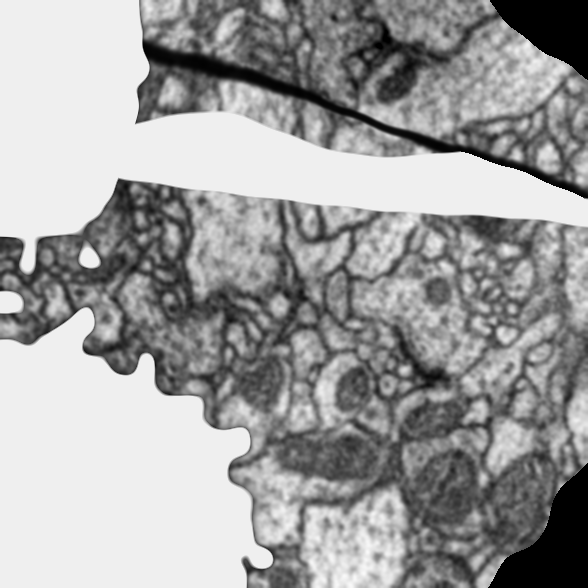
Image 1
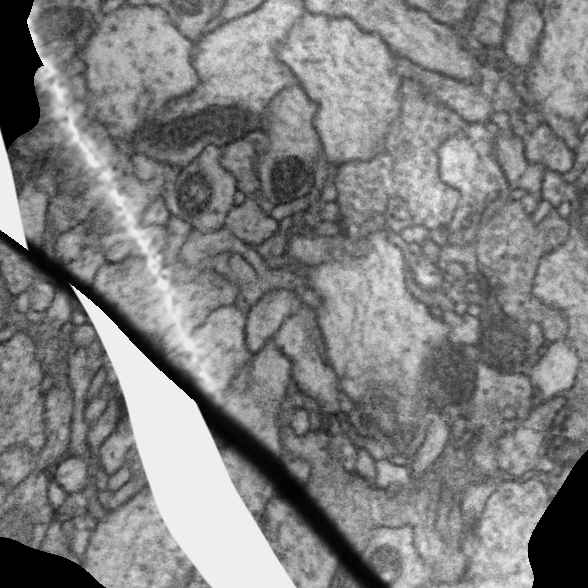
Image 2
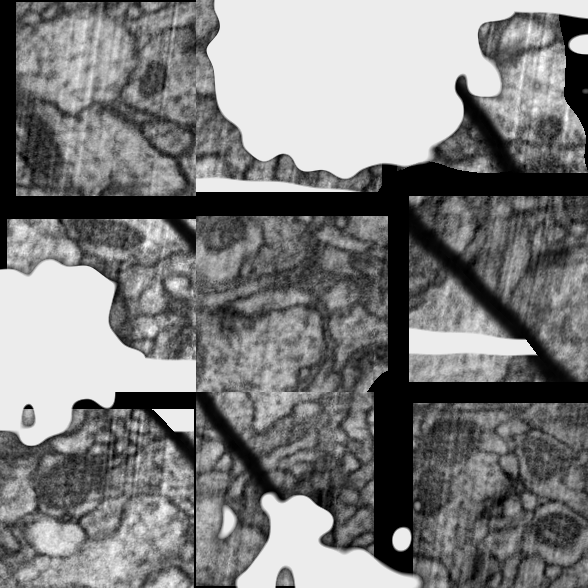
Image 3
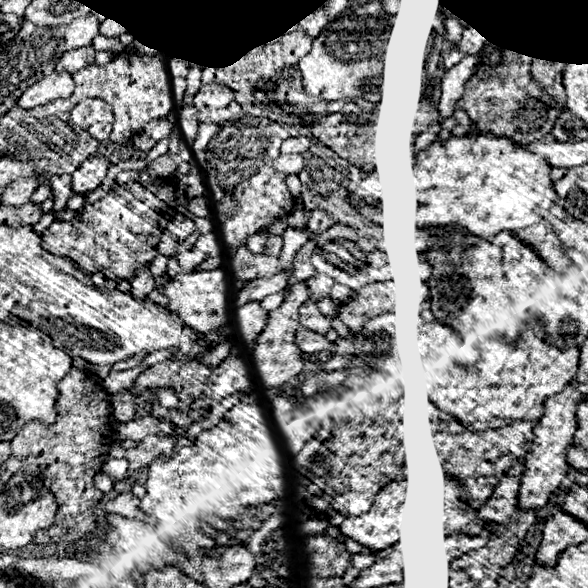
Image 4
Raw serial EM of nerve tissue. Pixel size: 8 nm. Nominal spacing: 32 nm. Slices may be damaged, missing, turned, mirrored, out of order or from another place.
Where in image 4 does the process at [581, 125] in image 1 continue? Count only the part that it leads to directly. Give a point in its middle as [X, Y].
[18, 193]

